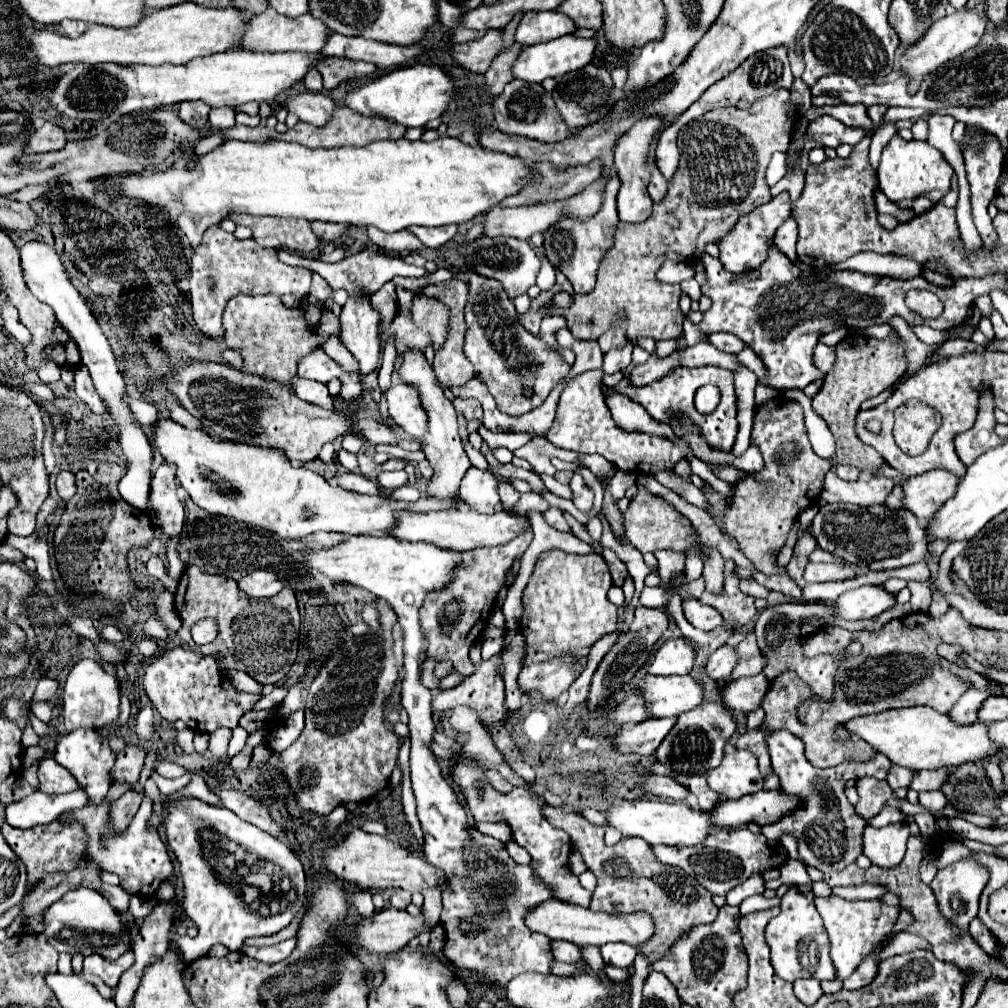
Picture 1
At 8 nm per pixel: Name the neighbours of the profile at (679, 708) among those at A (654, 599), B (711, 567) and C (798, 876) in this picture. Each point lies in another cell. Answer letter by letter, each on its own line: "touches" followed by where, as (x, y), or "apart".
A: apart
B: apart
C: apart

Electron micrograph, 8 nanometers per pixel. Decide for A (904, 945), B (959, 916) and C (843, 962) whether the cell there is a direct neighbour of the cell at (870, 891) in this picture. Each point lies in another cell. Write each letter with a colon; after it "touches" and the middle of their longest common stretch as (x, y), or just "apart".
A: apart
B: apart
C: touches (854, 899)

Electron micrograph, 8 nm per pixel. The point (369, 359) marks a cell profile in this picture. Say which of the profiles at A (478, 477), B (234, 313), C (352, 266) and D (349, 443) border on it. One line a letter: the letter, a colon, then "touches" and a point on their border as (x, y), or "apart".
A: apart
B: touches (338, 326)
C: touches (359, 296)
D: apart

